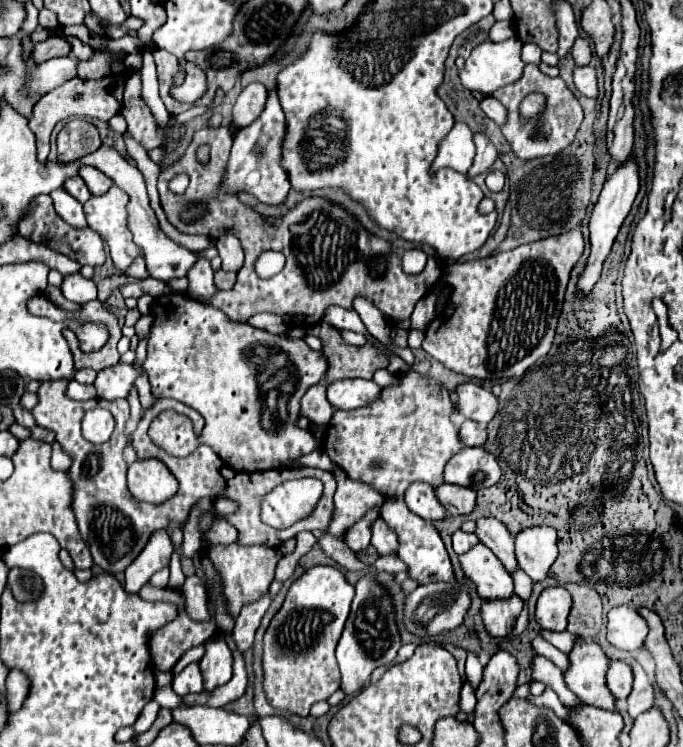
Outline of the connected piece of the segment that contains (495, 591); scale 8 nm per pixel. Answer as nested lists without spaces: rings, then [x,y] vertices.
[[[478,543],[468,553],[462,553],[460,563],[464,575],[474,581],[482,599],[506,597],[510,595],[510,591],[514,591],[510,573],[486,545]]]

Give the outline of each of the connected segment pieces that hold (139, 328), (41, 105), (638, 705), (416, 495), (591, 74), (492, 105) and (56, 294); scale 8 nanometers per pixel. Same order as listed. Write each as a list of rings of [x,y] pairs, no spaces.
[[[150,314],[140,317],[140,321],[134,325],[138,341],[142,341],[144,337],[148,337],[148,333],[150,333],[150,325],[152,325],[152,317],[150,317]]]
[[[128,73],[110,75],[106,79],[70,79],[62,87],[56,87],[48,95],[44,95],[32,109],[32,115],[28,119],[28,127],[36,135],[36,147],[38,147],[38,161],[46,161],[50,151],[50,133],[54,125],[66,117],[94,117],[100,121],[108,121],[112,115],[116,115],[122,107],[122,95],[124,95],[124,81]]]
[[[636,661],[632,663],[632,673],[634,673],[634,685],[632,685],[632,693],[628,695],[628,715],[632,719],[636,719],[640,713],[644,713],[652,707],[654,687],[648,681],[640,663],[636,663]]]
[[[414,481],[404,495],[404,501],[408,505],[408,509],[412,513],[416,513],[418,517],[426,519],[426,521],[434,521],[434,519],[442,519],[446,515],[446,509],[438,503],[434,489],[428,483],[422,481]]]
[[[592,65],[576,67],[576,69],[574,69],[574,83],[576,83],[576,89],[578,89],[582,95],[592,95],[592,97],[598,95],[596,71],[594,71]]]
[[[494,97],[482,99],[480,107],[482,107],[482,111],[484,111],[492,121],[496,121],[498,125],[502,125],[502,123],[506,121],[506,109],[504,109],[502,103],[498,103]]]
[[[48,285],[44,291],[44,295],[48,297],[57,306],[66,310],[79,310],[81,305],[68,301],[61,292],[61,289]]]

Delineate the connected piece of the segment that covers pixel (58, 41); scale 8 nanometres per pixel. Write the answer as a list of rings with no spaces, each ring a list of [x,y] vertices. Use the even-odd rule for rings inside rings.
[[[52,37],[42,43],[36,43],[30,59],[34,63],[42,63],[44,59],[50,59],[54,55],[68,55],[68,53],[70,53],[70,45],[62,37]]]

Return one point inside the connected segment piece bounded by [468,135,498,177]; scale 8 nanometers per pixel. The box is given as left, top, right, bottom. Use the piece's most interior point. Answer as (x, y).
(486, 153)

